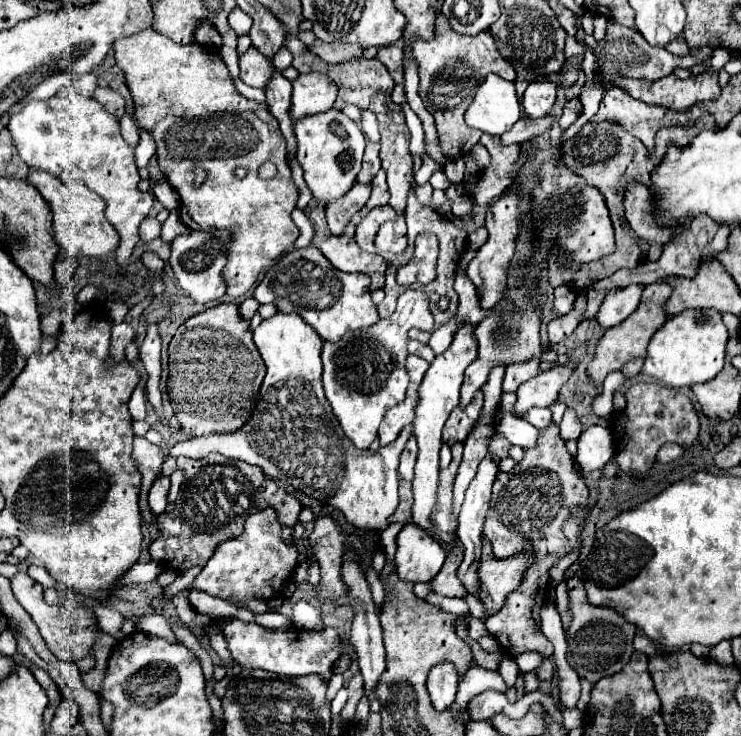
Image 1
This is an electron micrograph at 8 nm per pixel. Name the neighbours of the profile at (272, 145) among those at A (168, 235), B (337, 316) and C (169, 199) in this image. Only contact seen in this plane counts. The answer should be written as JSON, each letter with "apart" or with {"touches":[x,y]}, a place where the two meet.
{"A":{"touches":[181,219]},"B":{"touches":[280,257]},"C":{"touches":[174,189]}}

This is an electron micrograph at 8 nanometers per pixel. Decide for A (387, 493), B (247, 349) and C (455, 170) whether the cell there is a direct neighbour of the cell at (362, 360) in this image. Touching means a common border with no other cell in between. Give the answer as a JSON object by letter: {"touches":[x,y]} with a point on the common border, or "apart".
{"A":{"touches":[331,406]},"B":"apart","C":"apart"}

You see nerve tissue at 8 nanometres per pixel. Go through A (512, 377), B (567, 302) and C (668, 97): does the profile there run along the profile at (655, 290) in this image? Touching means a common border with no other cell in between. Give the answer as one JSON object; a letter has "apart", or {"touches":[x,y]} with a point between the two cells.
{"A":"apart","B":"apart","C":"apart"}

